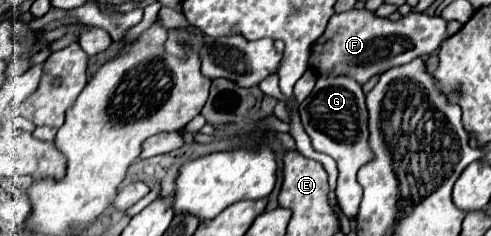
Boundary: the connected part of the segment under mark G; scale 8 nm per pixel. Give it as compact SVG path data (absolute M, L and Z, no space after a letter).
M318 77L316 87L308 95L304 103L298 107L302 125L312 139L312 147L320 153L330 155L338 163L338 187L336 199L348 219L356 217L362 187L356 181L358 169L372 159L372 151L368 151L368 111L364 103L362 87L348 77Z

